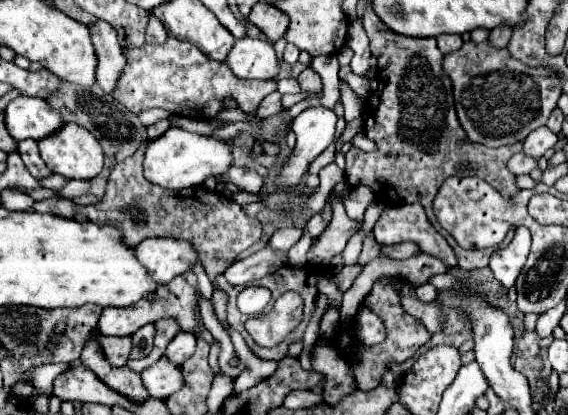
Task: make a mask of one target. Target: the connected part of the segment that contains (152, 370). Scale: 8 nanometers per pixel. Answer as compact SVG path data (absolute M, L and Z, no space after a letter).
M160 357L160 361L156 361L152 367L144 369L140 375L142 375L144 387L156 399L168 399L168 395L184 387L184 375L180 367L172 365L170 361L164 361L164 357Z

